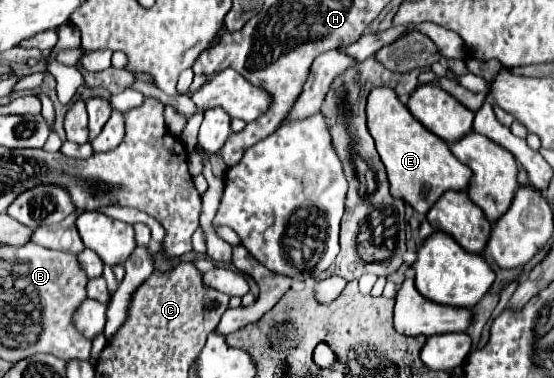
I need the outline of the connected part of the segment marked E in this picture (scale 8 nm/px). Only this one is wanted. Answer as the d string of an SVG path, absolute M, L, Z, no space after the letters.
M387 86L371 90L367 98L367 126L387 168L391 194L409 202L421 216L431 210L431 206L443 196L443 192L465 190L469 186L471 168L459 164L459 160L449 150L449 144L429 132L399 100L395 90Z

